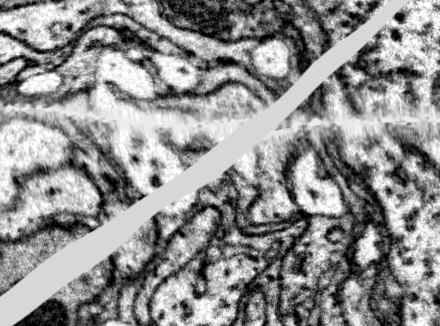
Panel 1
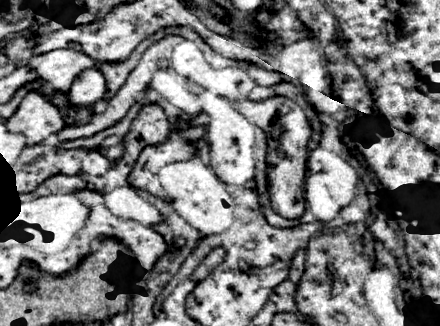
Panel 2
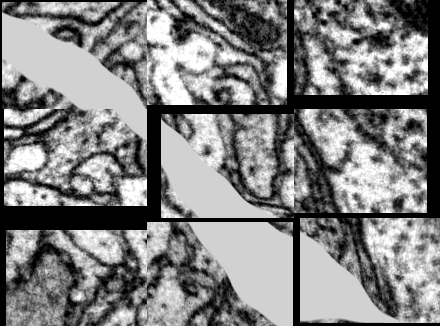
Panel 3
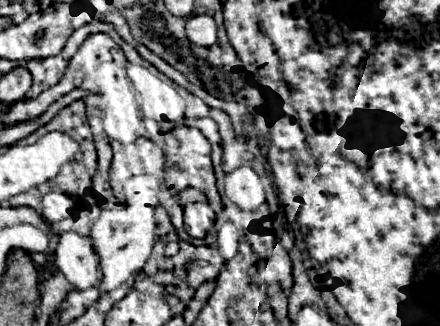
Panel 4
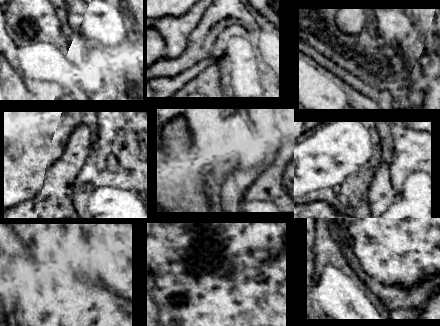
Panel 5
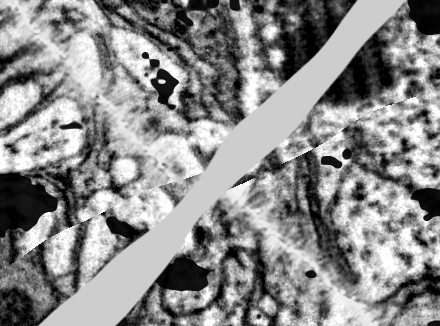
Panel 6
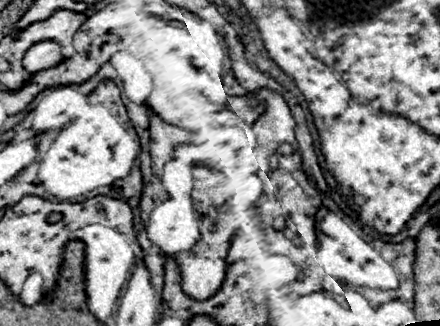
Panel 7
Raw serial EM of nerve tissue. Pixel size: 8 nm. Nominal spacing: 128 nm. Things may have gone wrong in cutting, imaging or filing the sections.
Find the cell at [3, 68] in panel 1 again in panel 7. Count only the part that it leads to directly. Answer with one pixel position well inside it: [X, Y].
[49, 54]

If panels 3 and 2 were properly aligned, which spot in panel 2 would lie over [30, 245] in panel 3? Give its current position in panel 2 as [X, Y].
[87, 227]

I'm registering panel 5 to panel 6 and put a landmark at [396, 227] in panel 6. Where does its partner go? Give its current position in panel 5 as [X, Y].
[81, 322]

